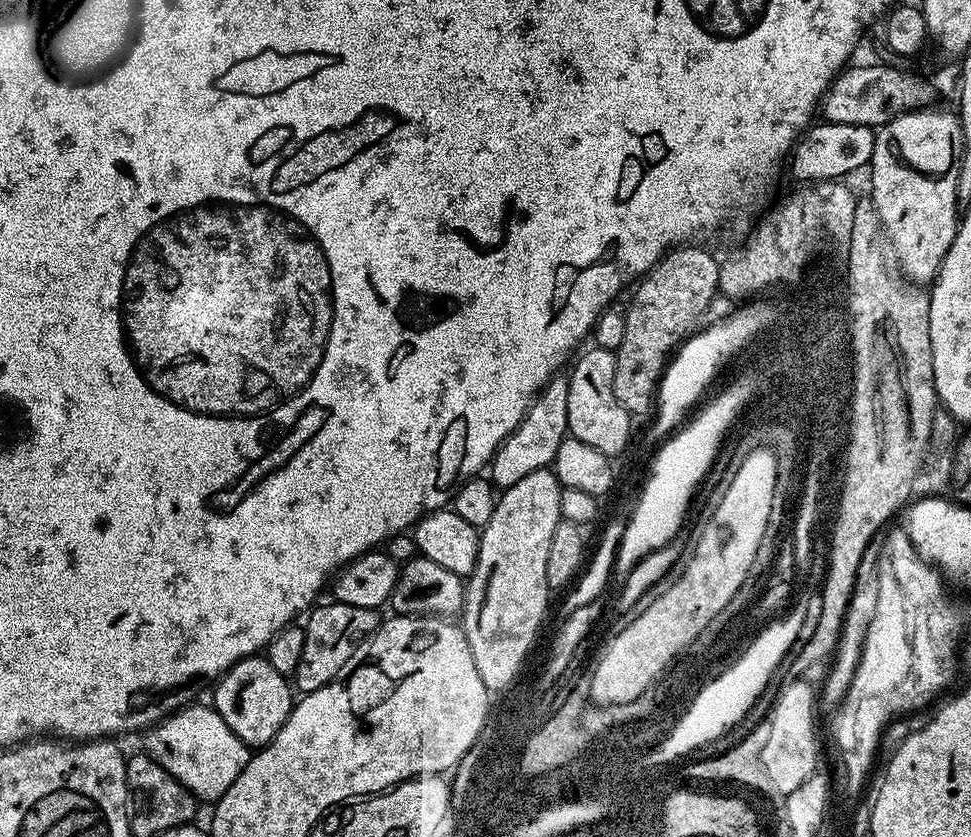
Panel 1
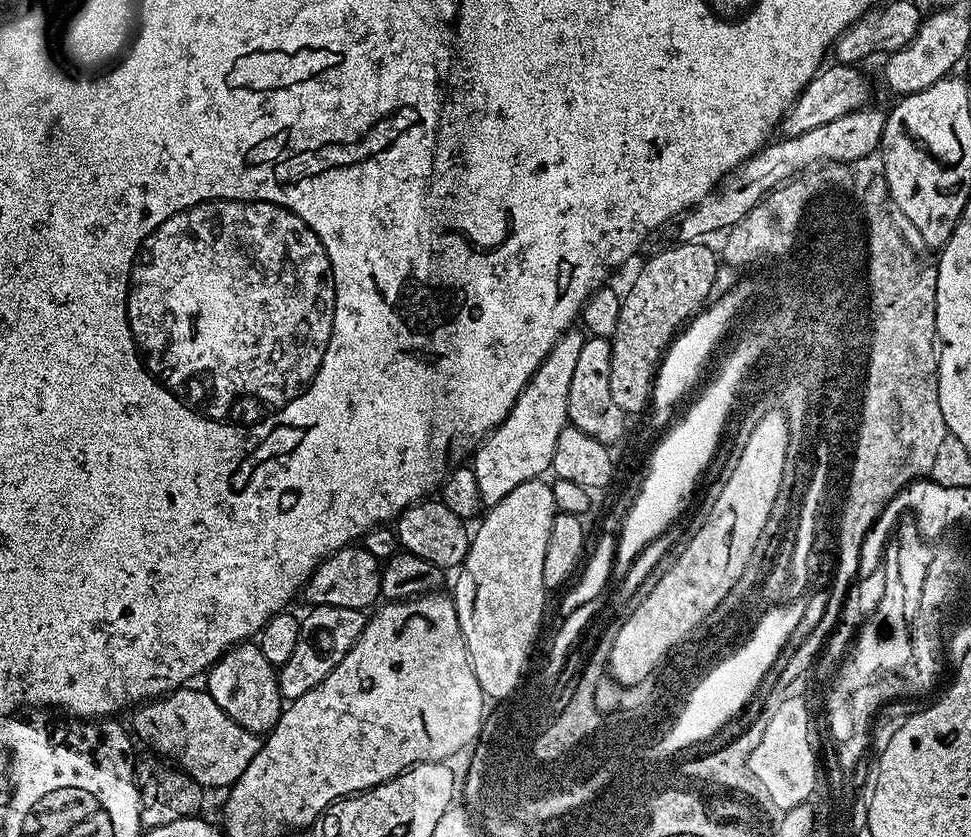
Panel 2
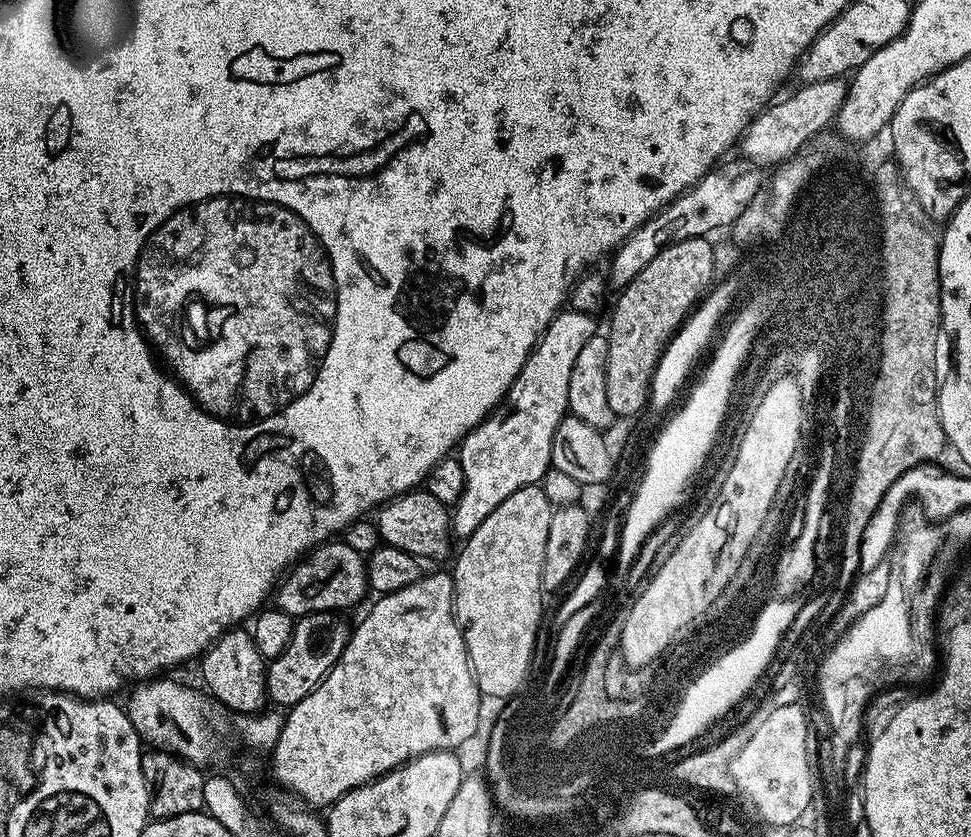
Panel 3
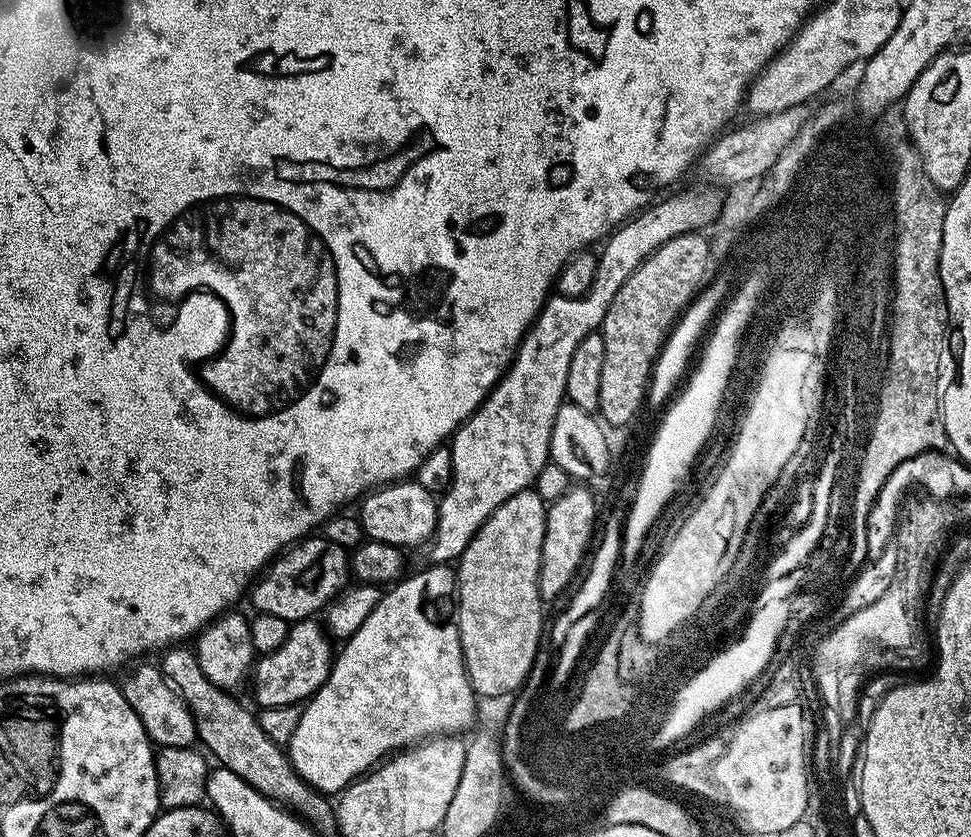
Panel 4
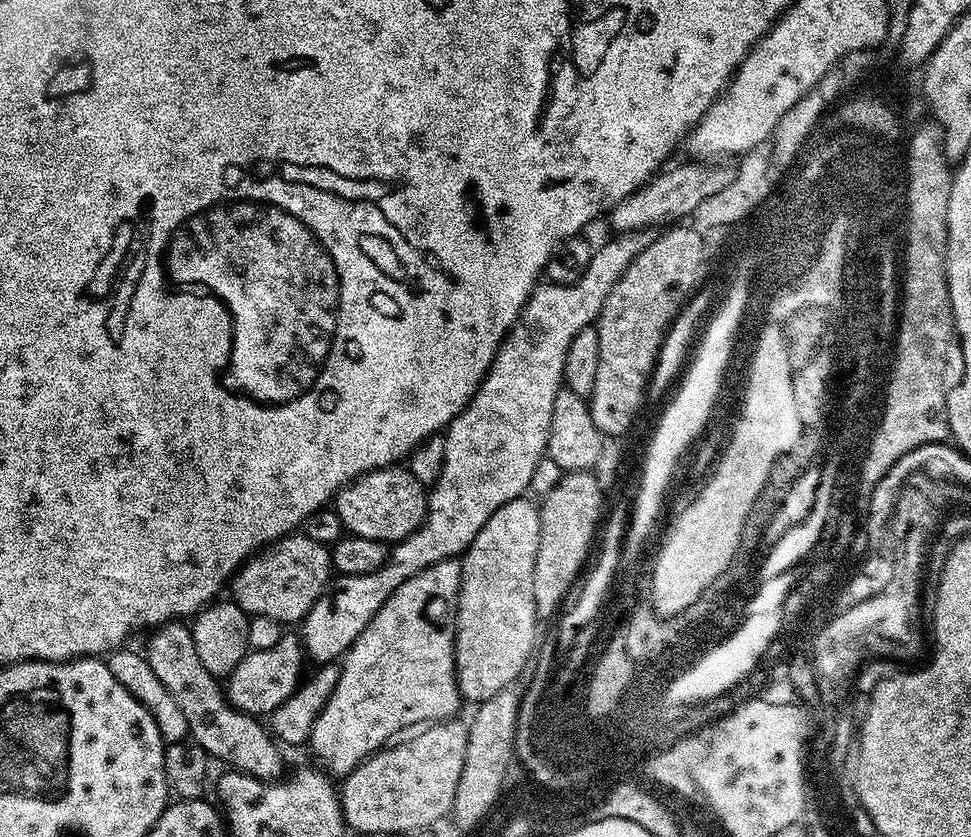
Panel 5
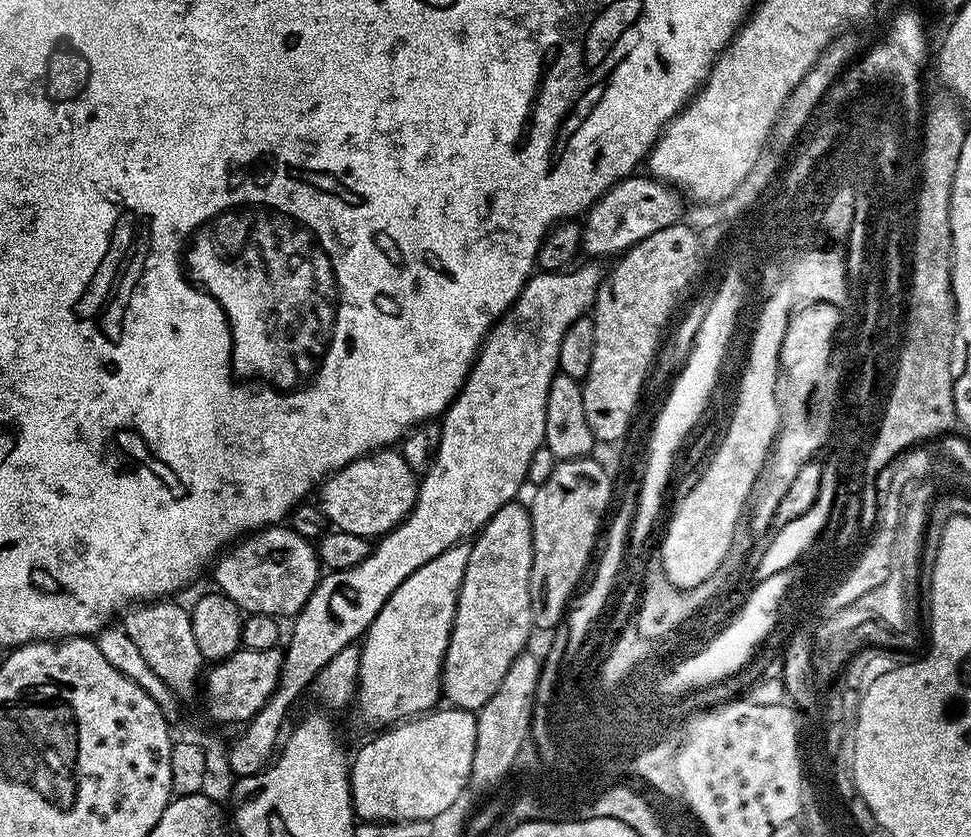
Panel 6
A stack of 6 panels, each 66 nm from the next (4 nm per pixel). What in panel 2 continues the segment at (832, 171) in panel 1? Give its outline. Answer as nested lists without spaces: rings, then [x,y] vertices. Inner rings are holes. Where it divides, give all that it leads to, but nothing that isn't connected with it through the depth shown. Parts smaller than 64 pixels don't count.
[[[865,106],[857,112],[834,118],[826,126],[806,130],[801,136],[789,136],[769,143],[763,150],[756,152],[746,162],[739,164],[732,173],[720,181],[715,192],[711,192],[702,202],[687,209],[675,225],[675,239],[682,244],[703,241],[711,232],[727,230],[737,224],[762,198],[766,198],[773,188],[779,188],[801,172],[825,162],[854,163],[880,148],[884,133],[885,109]]]

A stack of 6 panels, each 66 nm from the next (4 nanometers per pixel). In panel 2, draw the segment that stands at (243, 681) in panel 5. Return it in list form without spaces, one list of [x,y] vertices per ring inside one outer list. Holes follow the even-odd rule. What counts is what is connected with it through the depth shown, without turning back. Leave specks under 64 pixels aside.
[[[317,604],[307,609],[308,613],[303,613],[300,622],[300,633],[298,634],[298,646],[294,646],[294,654],[290,654],[290,659],[286,663],[279,665],[278,679],[280,681],[280,694],[285,701],[291,702],[302,698],[306,690],[314,690],[318,682],[322,682],[331,672],[346,658],[346,654],[358,642],[360,635],[364,633],[366,616],[358,608],[335,608],[334,606],[322,606]]]

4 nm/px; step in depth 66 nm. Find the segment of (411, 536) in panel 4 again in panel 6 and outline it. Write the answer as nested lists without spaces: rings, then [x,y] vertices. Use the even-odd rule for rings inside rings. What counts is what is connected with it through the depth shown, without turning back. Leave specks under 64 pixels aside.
[[[399,451],[369,452],[366,456],[359,456],[345,468],[338,469],[319,485],[318,506],[326,514],[328,523],[333,529],[369,538],[379,538],[394,531],[411,514],[412,507],[416,504],[417,487],[417,473],[412,472],[410,466],[406,466],[406,458],[402,458]]]

